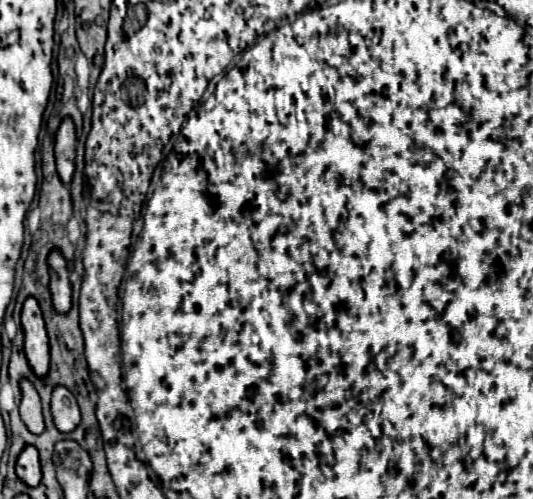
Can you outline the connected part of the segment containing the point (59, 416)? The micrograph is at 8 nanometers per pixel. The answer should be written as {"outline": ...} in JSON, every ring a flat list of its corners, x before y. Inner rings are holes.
{"outline":[[56,387,52,391,50,409,52,409,54,425,62,433,68,433,80,421,80,411,78,411,78,405,76,405,76,399,74,399,74,395,66,387]]}

